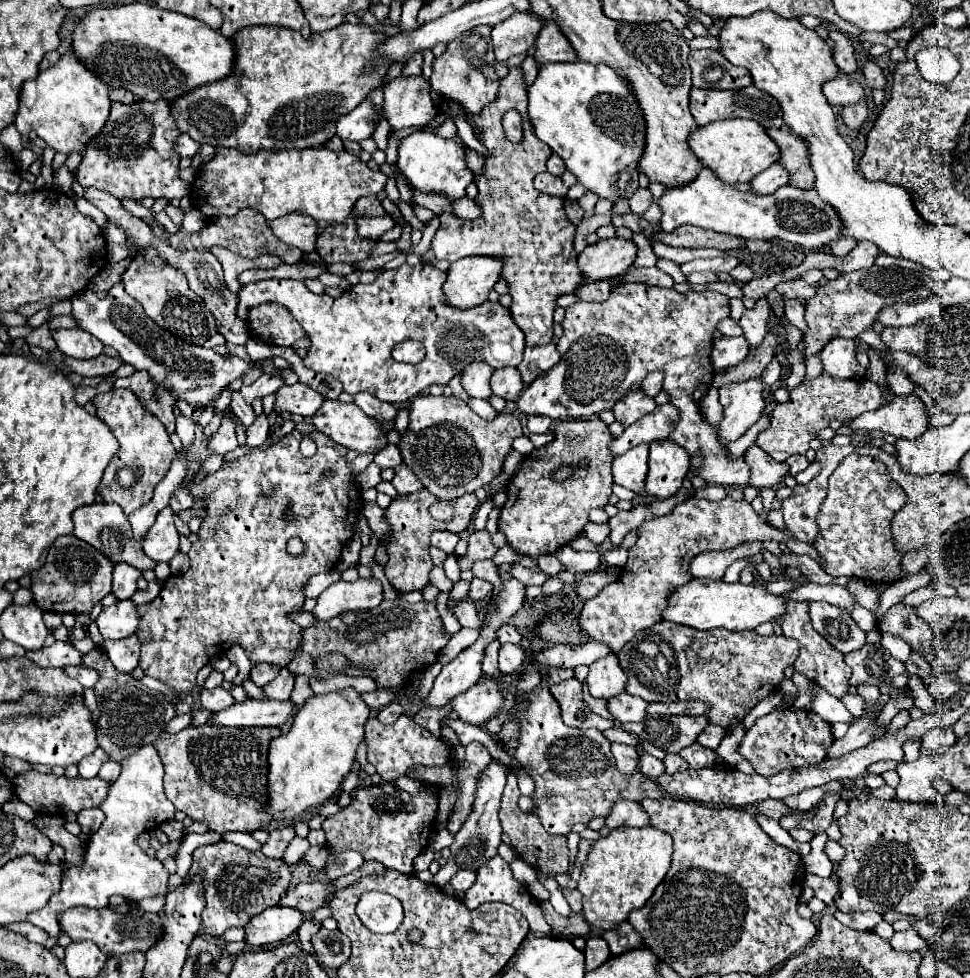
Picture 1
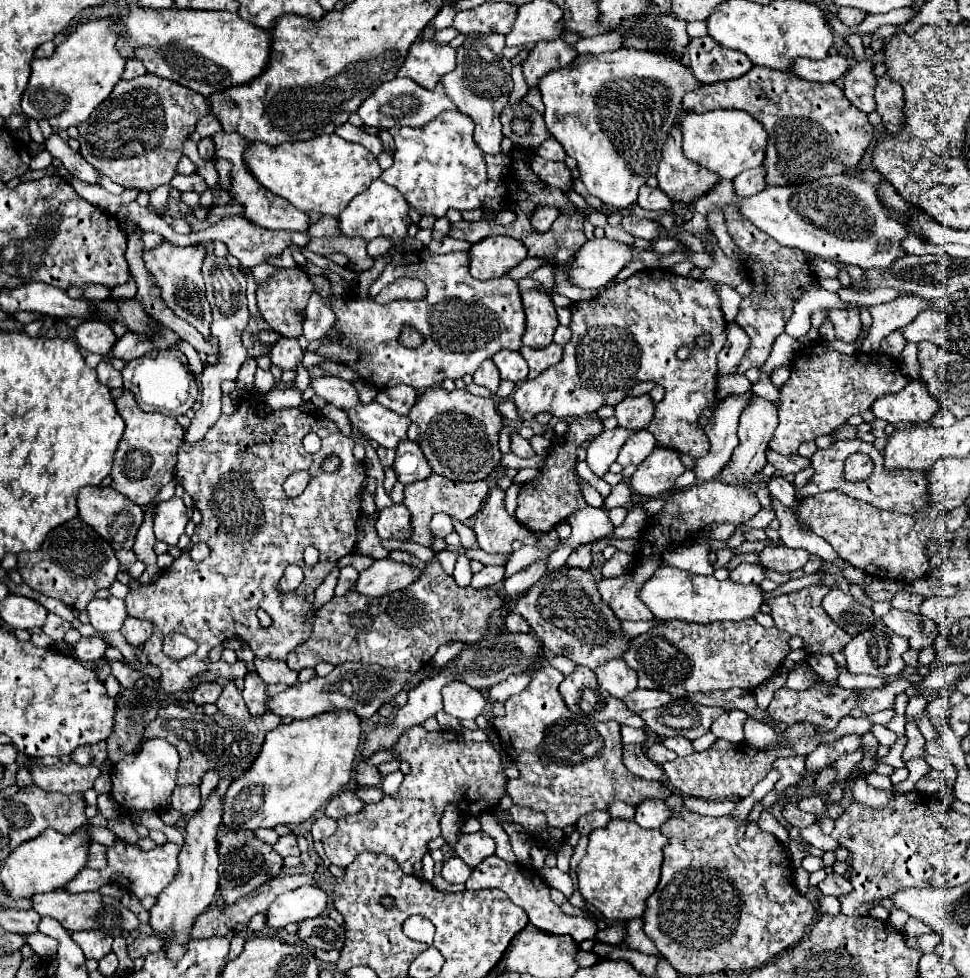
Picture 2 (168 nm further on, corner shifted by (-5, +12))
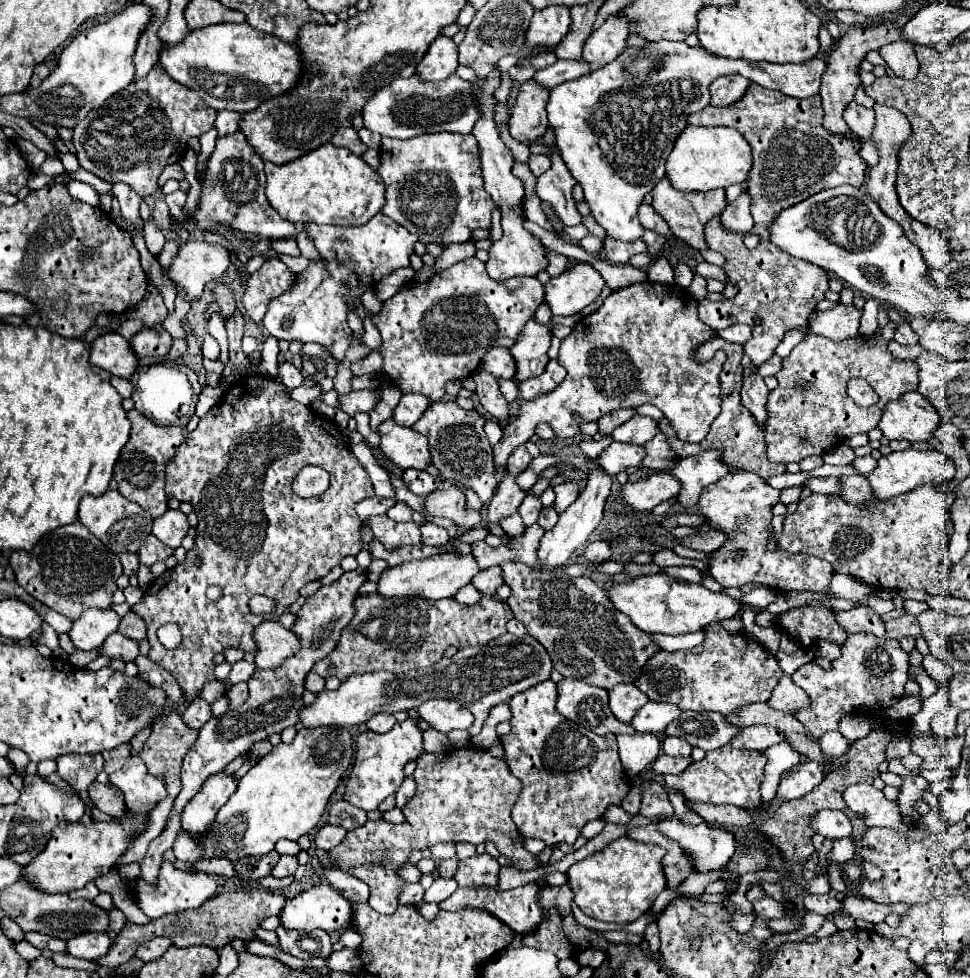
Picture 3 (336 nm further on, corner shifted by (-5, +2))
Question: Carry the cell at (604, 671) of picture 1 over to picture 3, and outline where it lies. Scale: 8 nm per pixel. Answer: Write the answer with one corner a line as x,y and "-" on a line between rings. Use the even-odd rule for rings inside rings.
619,683
619,687
609,689
609,707
621,723
631,723
635,713
647,701
647,695
643,695
643,691
639,691
633,683

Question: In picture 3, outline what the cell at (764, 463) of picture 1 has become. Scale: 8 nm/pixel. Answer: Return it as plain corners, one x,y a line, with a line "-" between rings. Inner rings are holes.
815,477
805,483
813,493
825,493
835,495
841,491
841,479
839,477

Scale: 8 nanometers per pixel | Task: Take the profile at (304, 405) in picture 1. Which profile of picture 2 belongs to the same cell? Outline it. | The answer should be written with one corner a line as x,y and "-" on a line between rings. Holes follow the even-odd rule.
311,377
309,387
313,387
317,397
323,397
327,403
339,409
347,409
359,403
359,397
353,385
339,377
315,377
315,379

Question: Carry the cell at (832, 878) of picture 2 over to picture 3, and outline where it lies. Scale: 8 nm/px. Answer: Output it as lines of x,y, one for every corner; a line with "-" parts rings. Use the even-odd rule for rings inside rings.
807,895
803,899
803,905
805,905
805,909
821,913
821,915
829,915
829,913
835,913
841,909
841,903
829,895

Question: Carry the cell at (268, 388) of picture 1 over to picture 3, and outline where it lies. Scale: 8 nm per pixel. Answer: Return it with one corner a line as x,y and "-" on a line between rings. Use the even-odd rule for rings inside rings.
377,213
361,227
333,227
333,225
305,225
319,259
311,259
309,267
295,275
295,285
271,299
263,327
269,335
289,341
315,341
331,349
331,357
339,363
351,347
351,329
347,325
349,311
357,311
361,295
375,287
385,275
395,269
409,267
409,257
415,253
417,237
393,223
383,213

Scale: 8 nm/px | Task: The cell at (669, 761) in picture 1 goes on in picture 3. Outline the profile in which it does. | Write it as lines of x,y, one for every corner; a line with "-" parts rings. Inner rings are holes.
665,737
661,749
667,755
679,755
679,757
689,757
691,755
691,745
685,743
685,739
679,739
679,737

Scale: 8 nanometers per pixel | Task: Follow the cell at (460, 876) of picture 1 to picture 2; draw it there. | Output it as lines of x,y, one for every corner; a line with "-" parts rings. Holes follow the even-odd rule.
451,857
447,863
443,863
443,871
441,871
445,881
449,883
465,883
471,877
471,873
473,869
467,867
459,857

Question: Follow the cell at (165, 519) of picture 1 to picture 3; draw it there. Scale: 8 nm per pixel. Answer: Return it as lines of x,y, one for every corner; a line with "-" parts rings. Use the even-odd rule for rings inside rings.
167,509
161,517
155,519
153,523
153,535
163,541
165,545
169,547
179,547
183,537
187,535
187,529
189,529
189,523
187,523
187,517
177,509

